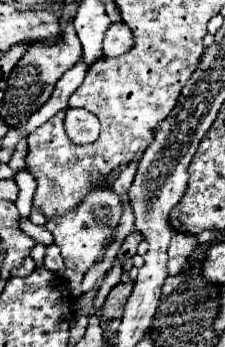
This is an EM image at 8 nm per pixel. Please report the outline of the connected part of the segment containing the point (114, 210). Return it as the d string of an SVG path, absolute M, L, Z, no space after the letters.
M96 188L68 216L58 216L46 222L46 230L52 232L54 244L62 250L62 258L68 270L88 272L98 262L106 238L112 236L118 226L122 210L124 210L122 198L112 188Z

